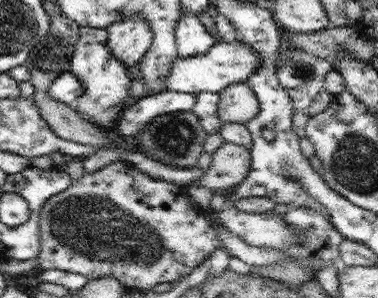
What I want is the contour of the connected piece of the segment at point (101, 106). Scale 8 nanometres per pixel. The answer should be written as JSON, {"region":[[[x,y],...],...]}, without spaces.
{"region":[[[80,27],[79,41],[74,48],[70,71],[77,76],[84,88],[74,107],[83,118],[100,129],[109,131],[117,124],[123,108],[132,102],[127,97],[131,88],[129,69],[110,52],[107,29]]]}

